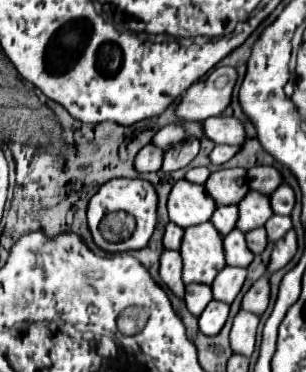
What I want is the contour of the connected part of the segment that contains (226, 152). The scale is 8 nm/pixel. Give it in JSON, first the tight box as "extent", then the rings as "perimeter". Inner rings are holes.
{"extent":[209,145,239,165],"perimeter":[[[215,145],[215,149],[211,151],[209,159],[211,159],[213,165],[223,165],[223,163],[227,163],[237,151],[239,151],[239,147],[231,147],[231,145]]]}

